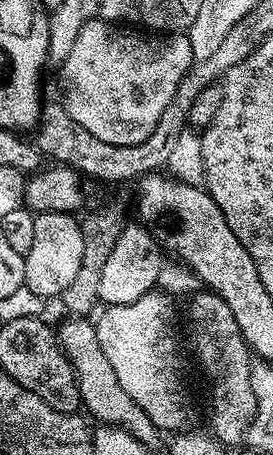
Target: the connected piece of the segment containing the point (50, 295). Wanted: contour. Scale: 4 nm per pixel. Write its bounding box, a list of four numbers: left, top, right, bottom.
[24,212,84,300]

